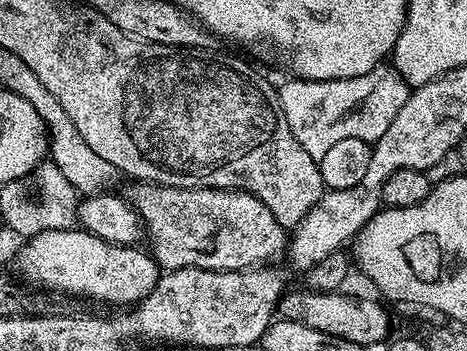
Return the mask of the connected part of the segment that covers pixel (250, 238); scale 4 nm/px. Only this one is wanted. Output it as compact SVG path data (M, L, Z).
M141 183L136 186L135 208L140 213L148 234L151 233L151 257L165 271L179 269L215 269L249 271L264 266L287 249L287 233L258 199L249 193L232 189L167 189L164 185Z

